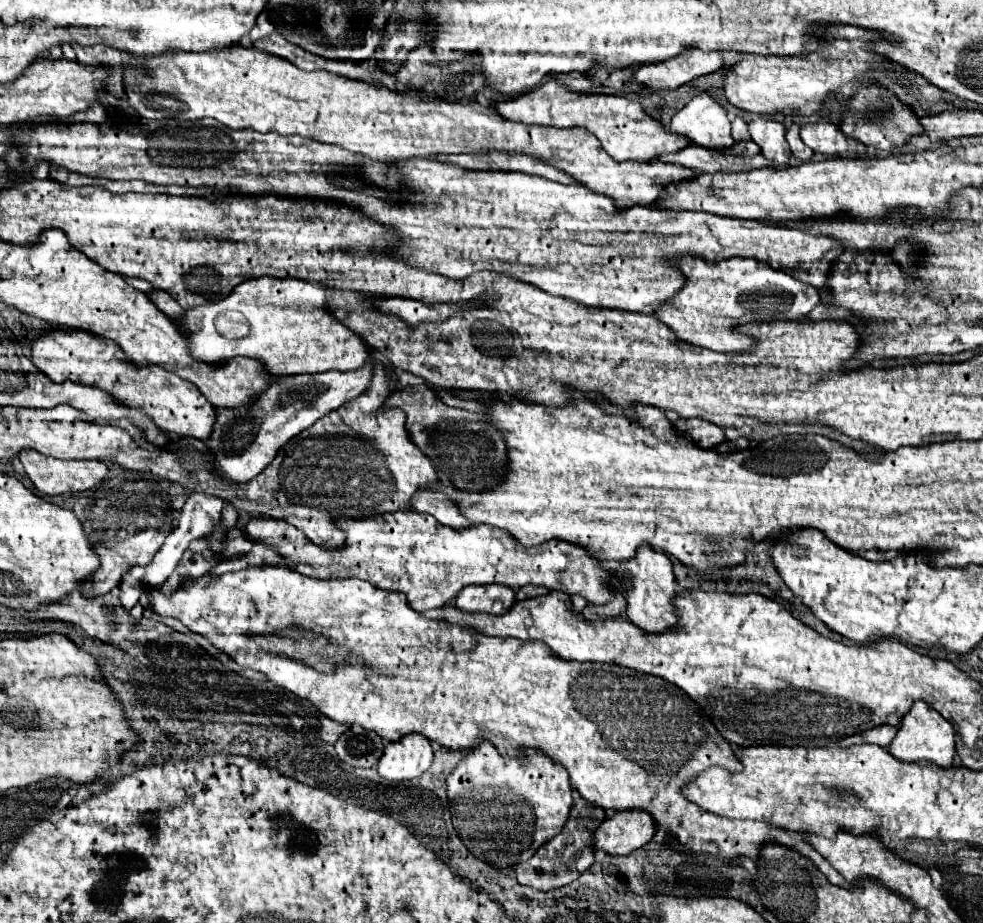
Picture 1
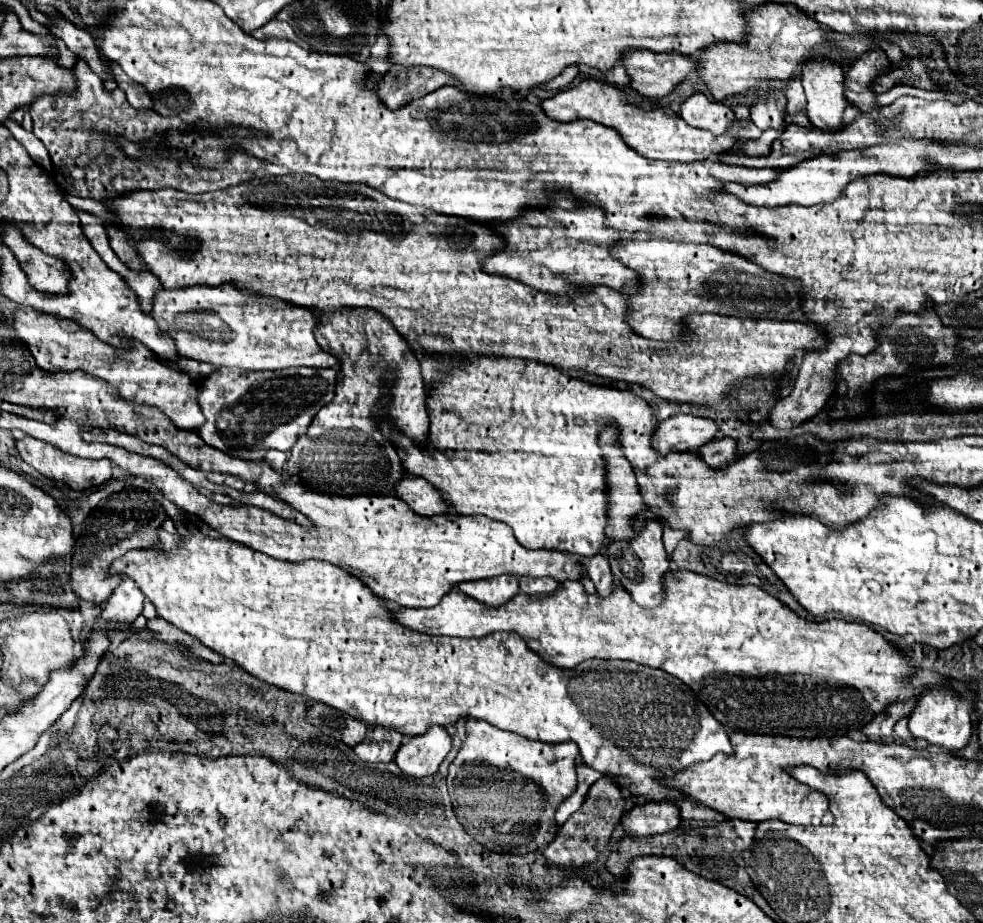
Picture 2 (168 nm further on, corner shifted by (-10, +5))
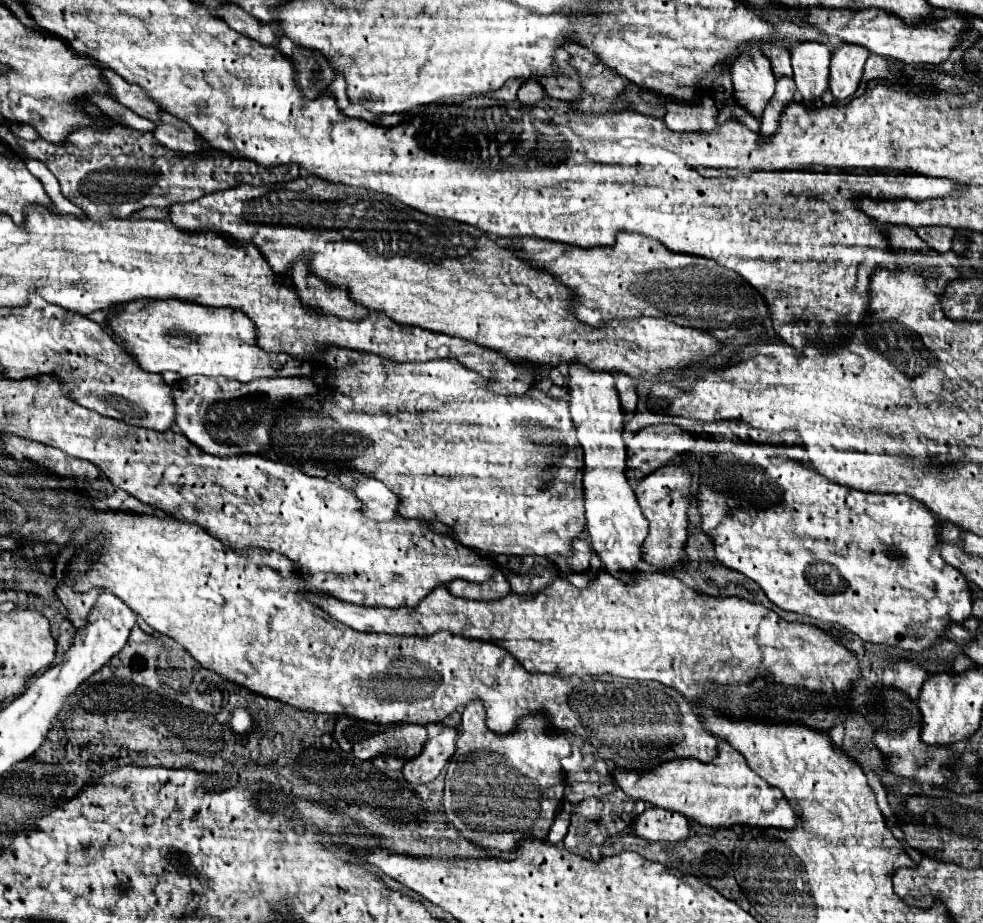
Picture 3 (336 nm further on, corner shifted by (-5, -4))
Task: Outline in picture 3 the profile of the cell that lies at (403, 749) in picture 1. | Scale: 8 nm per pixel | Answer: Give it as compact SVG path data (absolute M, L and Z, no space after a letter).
M444 727L436 737L428 739L424 743L424 749L420 755L408 759L402 767L402 775L408 783L430 783L434 781L444 765L454 755L454 743L456 743L456 729Z

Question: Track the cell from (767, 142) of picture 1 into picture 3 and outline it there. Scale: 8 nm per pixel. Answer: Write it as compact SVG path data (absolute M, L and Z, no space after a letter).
M758 47L740 55L732 65L732 83L734 97L740 107L744 107L752 117L760 119L764 107L774 95L776 79L772 75L770 61L762 55Z

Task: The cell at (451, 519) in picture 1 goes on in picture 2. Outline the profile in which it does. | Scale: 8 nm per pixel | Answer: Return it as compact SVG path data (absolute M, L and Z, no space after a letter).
M407 476L395 484L395 496L399 496L419 516L433 516L449 512L449 504L441 500L441 494L423 478Z

